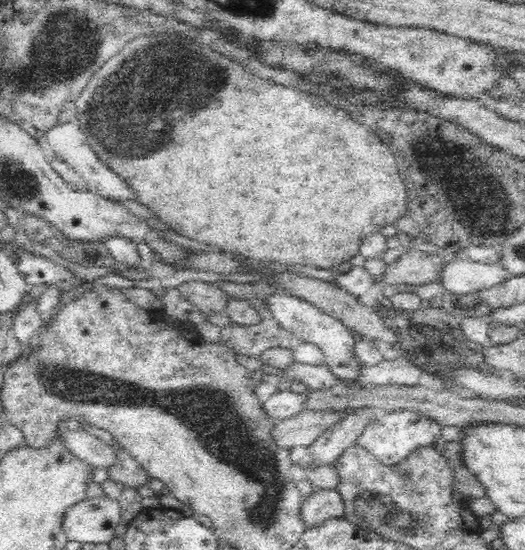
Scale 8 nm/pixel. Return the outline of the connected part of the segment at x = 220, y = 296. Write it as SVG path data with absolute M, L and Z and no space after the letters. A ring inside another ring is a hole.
M191 280L179 284L177 292L195 304L207 317L224 311L228 297L216 284Z

